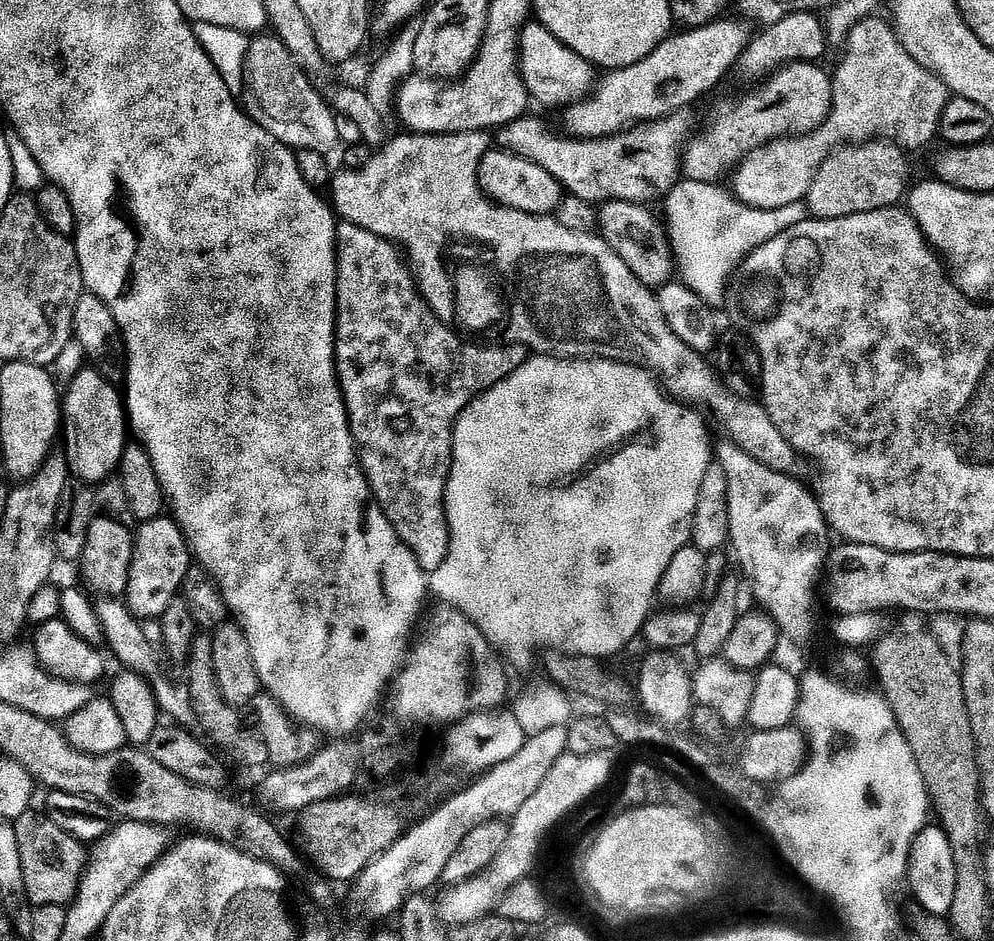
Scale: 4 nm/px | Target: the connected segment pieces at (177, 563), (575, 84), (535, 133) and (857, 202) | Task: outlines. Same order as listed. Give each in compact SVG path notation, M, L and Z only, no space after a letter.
M164 516L140 522L135 529L134 563L130 582L124 595L127 611L142 616L160 614L164 605L171 604L176 592L183 587L183 580L194 563L187 535L179 524Z
M529 22L520 29L518 56L519 52L520 76L524 79L529 94L544 104L565 103L564 105L567 105L569 102L583 97L593 87L593 65L586 63L581 56L571 52L562 42L558 42L558 38L554 38L554 34L550 34L539 22Z
M518 124L516 128L508 128L508 132L498 132L498 144L502 147L506 144L512 144L516 148L514 155L524 152L522 158L536 163L540 160L538 166L546 170L560 184L561 189L567 190L572 196L577 192L580 195L576 197L580 201L584 196L592 196L588 202L592 206L600 206L603 203L600 196L640 196L640 180L648 180L648 176L662 176L668 172L668 160L672 160L672 140L668 140L668 124L660 124L652 136L648 132L633 132L631 128L614 136L603 138L578 138L574 144L556 144L556 140L548 140L536 124Z
M876 138L871 142L860 142L855 146L840 146L840 149L831 156L825 155L820 162L820 169L812 177L812 185L808 187L806 205L813 217L817 220L846 218L848 215L866 214L882 210L884 207L894 207L905 199L910 188L908 182L908 160L905 149L899 144L885 142Z

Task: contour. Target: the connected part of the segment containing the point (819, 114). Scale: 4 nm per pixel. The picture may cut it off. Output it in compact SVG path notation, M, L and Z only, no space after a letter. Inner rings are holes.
M792 62L769 75L753 92L745 96L728 96L720 100L708 112L708 121L687 143L683 153L682 172L687 179L713 183L726 168L733 169L748 153L761 148L771 140L795 138L801 134L812 134L821 129L832 110L832 79L820 69L819 63Z

